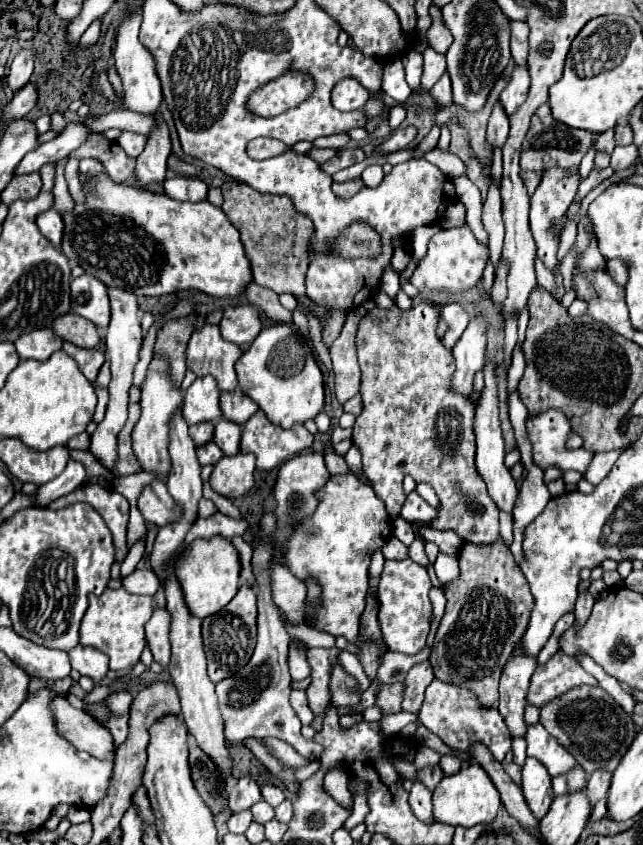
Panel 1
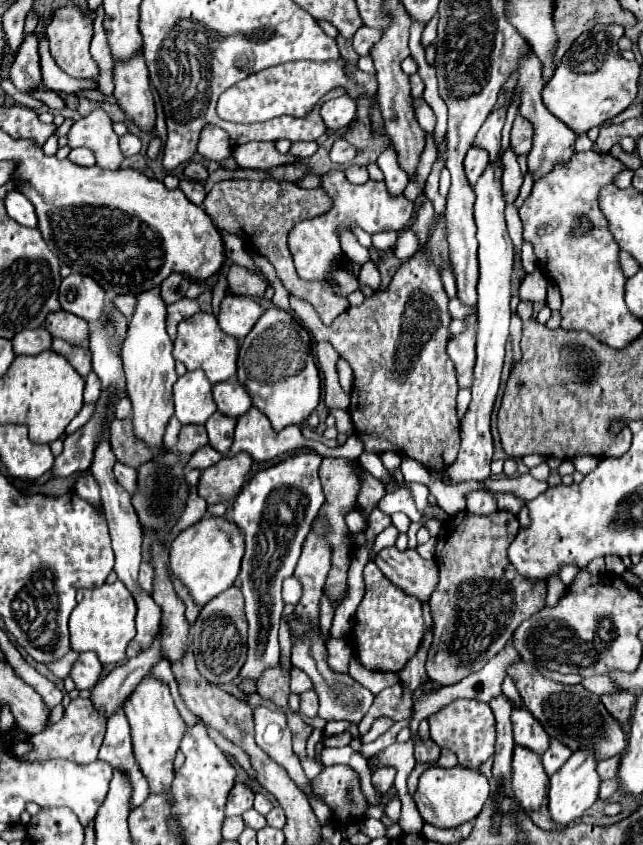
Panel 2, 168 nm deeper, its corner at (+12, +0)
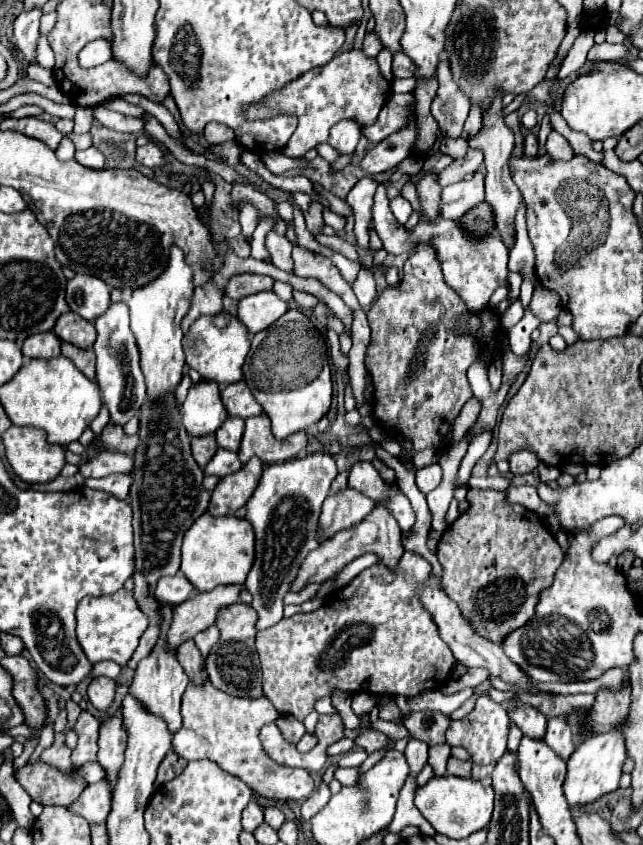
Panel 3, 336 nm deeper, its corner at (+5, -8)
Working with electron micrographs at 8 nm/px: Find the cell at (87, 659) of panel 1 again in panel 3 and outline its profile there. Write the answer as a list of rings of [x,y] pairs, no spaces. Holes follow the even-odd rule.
[[[94,677],[88,687],[88,699],[98,711],[108,711],[114,701],[116,685],[108,677]]]

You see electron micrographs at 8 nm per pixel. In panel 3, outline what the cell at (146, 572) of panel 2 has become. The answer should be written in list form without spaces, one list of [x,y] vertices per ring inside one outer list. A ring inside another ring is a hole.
[[[184,575],[162,577],[154,589],[154,597],[164,603],[180,605],[194,593],[194,585]]]

